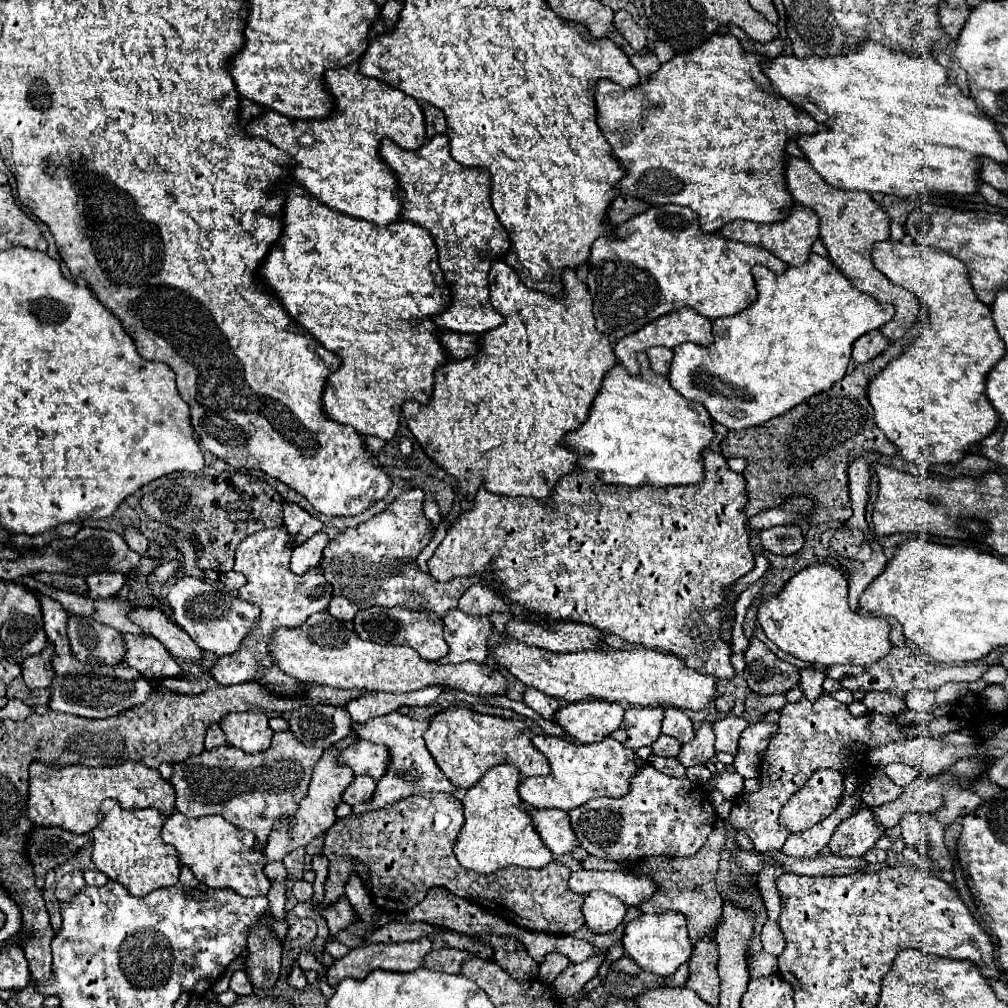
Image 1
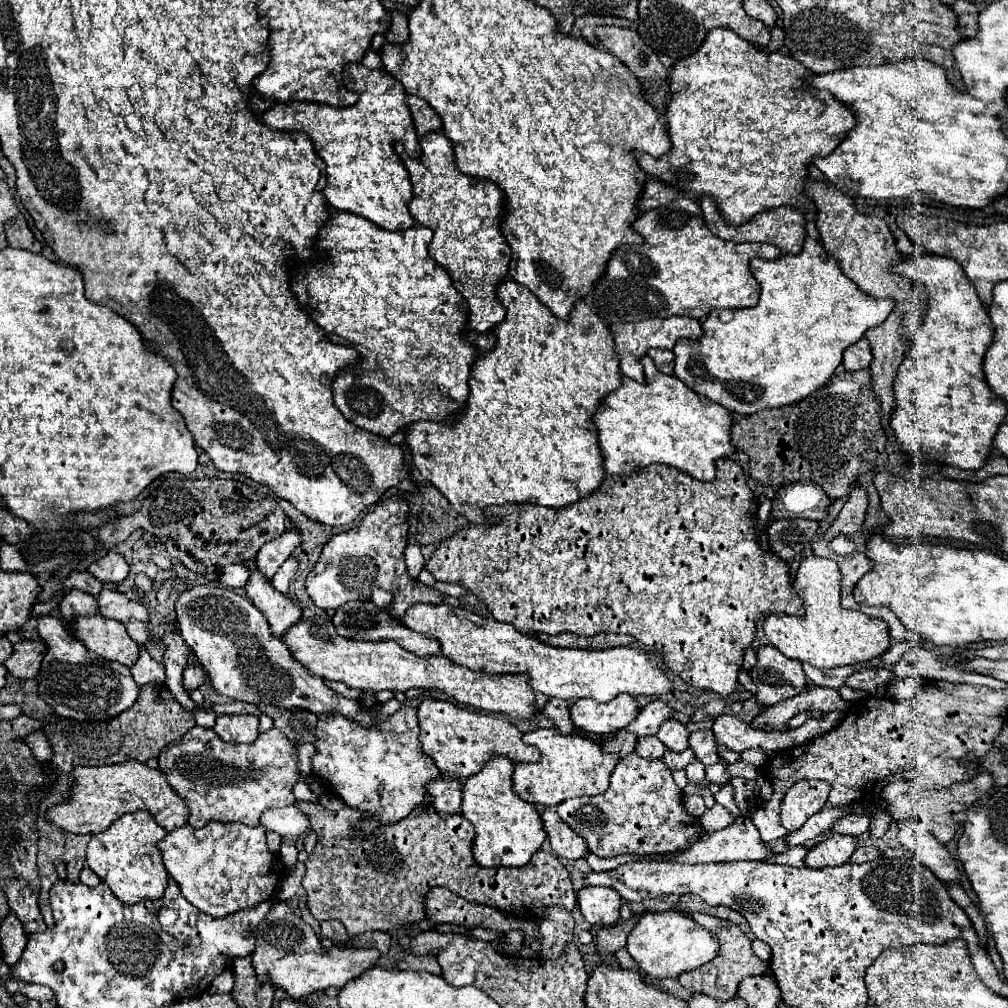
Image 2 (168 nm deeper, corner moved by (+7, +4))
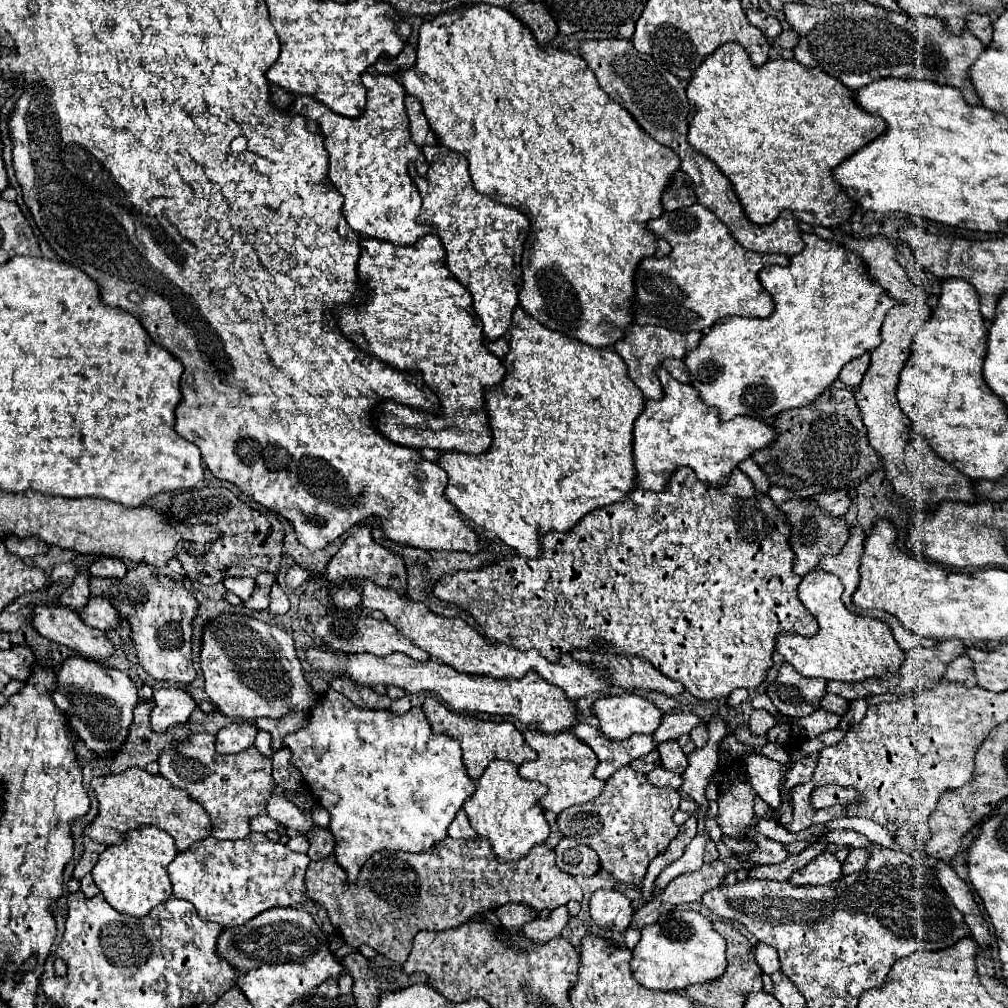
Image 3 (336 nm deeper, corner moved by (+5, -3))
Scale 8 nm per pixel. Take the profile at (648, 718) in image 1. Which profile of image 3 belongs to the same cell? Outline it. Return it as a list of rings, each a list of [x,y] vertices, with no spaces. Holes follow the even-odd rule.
[[[666,713],[662,717],[660,727],[652,735],[654,743],[662,743],[666,739],[676,739],[680,735],[688,735],[698,723],[700,723],[700,719],[692,713]]]

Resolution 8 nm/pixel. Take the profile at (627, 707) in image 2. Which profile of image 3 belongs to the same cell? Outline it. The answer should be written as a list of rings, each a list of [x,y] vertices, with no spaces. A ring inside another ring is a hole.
[[[634,693],[600,697],[592,711],[600,721],[600,731],[614,741],[624,741],[634,733],[654,733],[662,719],[662,711],[652,701]]]

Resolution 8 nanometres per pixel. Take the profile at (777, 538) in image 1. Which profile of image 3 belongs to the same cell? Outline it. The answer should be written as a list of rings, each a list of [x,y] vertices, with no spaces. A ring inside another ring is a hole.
[[[790,499],[780,505],[780,511],[786,517],[786,523],[790,525],[790,547],[794,551],[794,573],[806,575],[818,565],[818,557],[822,555],[836,555],[842,551],[846,539],[848,539],[848,527],[842,517],[830,517],[816,505],[808,503],[806,499]]]

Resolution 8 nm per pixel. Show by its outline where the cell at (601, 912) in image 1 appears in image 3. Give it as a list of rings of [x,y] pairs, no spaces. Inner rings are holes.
[[[598,889],[590,897],[590,917],[600,929],[626,931],[632,919],[632,903],[614,889]]]

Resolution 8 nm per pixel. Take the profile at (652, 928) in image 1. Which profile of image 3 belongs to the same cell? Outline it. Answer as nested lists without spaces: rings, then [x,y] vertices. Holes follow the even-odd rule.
[[[674,909],[642,929],[630,965],[640,985],[656,991],[680,991],[692,983],[714,981],[726,971],[726,941],[698,911]]]

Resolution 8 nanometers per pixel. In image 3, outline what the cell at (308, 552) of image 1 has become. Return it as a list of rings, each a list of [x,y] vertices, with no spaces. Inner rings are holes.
[[[274,583],[272,585],[272,591],[270,591],[270,607],[268,607],[272,613],[286,613],[290,609],[290,601],[288,601],[288,595],[284,593],[284,589]]]

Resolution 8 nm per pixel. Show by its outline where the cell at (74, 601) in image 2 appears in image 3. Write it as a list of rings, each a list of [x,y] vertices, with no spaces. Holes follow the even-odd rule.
[[[82,569],[78,573],[78,577],[74,579],[74,583],[60,597],[60,605],[68,607],[70,611],[80,611],[80,607],[86,607],[88,599],[90,599],[90,593],[88,593],[88,571]]]

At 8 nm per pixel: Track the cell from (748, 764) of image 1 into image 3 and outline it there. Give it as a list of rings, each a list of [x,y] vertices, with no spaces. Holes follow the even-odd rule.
[[[826,695],[820,699],[820,709],[836,715],[844,715],[848,711],[848,701],[838,695]]]

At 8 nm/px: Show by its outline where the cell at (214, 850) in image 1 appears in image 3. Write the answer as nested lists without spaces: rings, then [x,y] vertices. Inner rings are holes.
[[[250,833],[246,839],[238,841],[220,841],[214,837],[196,841],[190,849],[176,855],[176,859],[168,865],[168,875],[174,887],[174,897],[188,899],[196,907],[202,921],[214,921],[222,927],[238,927],[270,907],[292,907],[304,903],[308,899],[304,889],[308,863],[308,855],[294,853],[282,843],[272,843],[264,833]]]

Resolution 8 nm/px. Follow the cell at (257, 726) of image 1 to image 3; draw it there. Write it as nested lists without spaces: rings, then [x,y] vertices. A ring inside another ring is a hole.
[[[230,723],[222,727],[216,735],[218,753],[242,753],[256,739],[256,727],[250,723]]]

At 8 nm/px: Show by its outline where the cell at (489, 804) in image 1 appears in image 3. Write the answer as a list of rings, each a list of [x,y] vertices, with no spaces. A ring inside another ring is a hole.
[[[492,761],[484,775],[476,783],[476,793],[466,799],[464,811],[472,829],[490,841],[498,861],[510,863],[524,859],[532,847],[544,843],[550,835],[550,827],[544,819],[544,811],[538,799],[546,795],[546,787],[534,781],[526,781],[518,775],[518,767],[510,761]]]

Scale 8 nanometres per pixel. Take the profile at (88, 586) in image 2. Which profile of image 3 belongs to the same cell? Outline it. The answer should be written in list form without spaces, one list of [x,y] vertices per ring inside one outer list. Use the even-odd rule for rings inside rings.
[[[138,565],[130,569],[124,579],[96,579],[90,577],[90,595],[102,595],[110,599],[118,611],[128,613],[130,601],[130,625],[132,637],[136,641],[138,661],[140,665],[158,681],[174,681],[174,683],[190,683],[196,677],[192,667],[192,619],[198,611],[198,601],[192,597],[188,589],[176,579],[176,585],[168,577],[158,577],[146,565]]]

